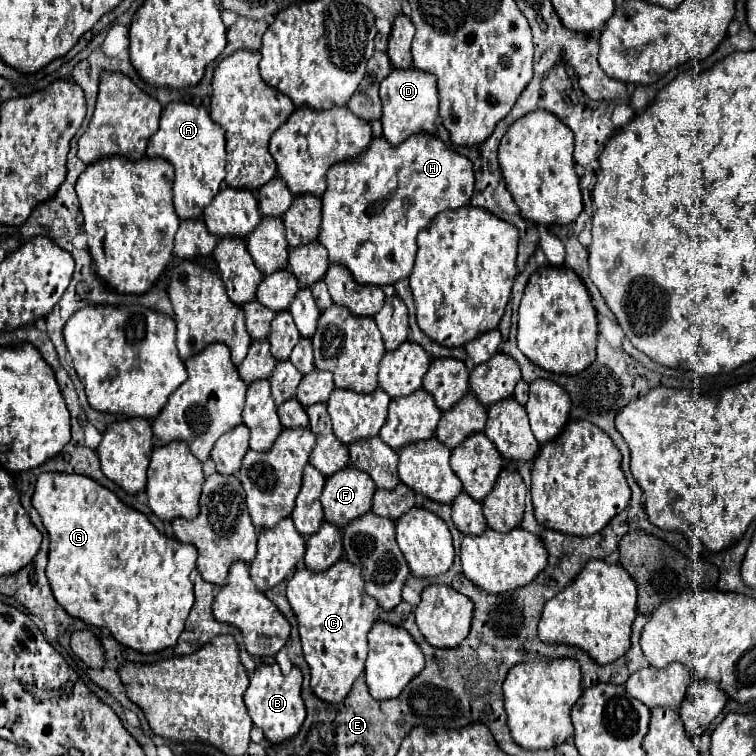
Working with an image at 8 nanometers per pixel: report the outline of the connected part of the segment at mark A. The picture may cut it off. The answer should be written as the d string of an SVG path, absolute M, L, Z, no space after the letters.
M171 102L163 108L161 126L149 138L149 158L163 158L175 168L173 208L181 220L201 218L203 208L213 202L225 178L225 130L209 118L205 106Z

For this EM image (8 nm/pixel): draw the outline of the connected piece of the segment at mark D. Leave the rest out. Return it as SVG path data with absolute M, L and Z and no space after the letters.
M415 68L409 70L393 70L383 82L379 90L383 102L383 136L391 146L401 144L413 134L435 134L437 118L439 118L439 94L435 86L435 76L429 72L421 72Z

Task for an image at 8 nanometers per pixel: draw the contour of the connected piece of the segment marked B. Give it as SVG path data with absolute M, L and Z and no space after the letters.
M261 664L257 666L255 674L249 678L249 688L245 692L245 704L253 720L253 726L261 728L265 732L265 738L271 744L281 744L285 740L291 740L301 730L301 724L305 720L301 680L303 678L301 678L299 668L291 668L291 672L285 676L279 664Z

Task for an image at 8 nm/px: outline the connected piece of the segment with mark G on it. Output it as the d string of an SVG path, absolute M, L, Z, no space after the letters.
M59 472L41 474L31 504L39 512L51 542L47 564L49 586L55 600L69 616L81 618L97 628L107 628L119 644L143 654L153 654L177 644L185 618L193 606L193 584L189 574L195 568L197 550L191 544L163 536L145 514L125 506L113 492L85 476Z

